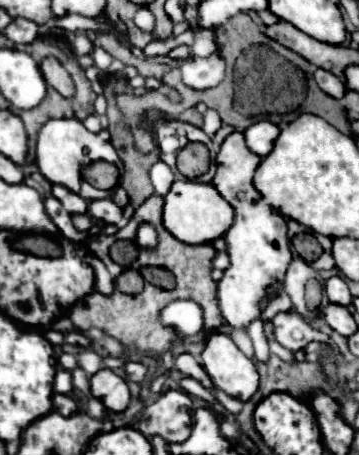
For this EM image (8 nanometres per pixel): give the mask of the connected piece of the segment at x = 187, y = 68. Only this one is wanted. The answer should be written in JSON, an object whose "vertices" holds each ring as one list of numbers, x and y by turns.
{"vertices":[[211,54,209,58,191,56,181,64,183,82,193,90,207,90,215,88,223,82,225,76,225,62,219,54]]}

